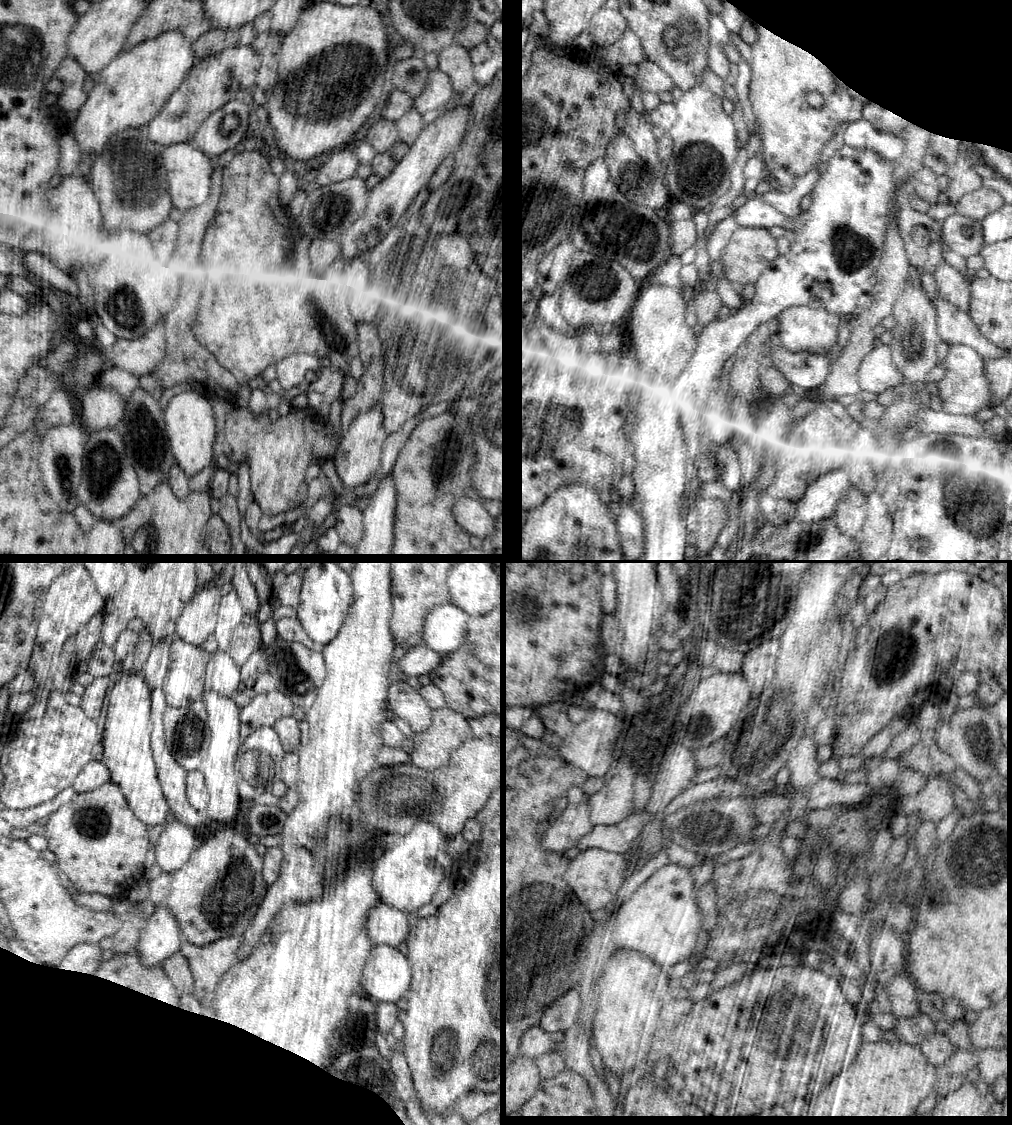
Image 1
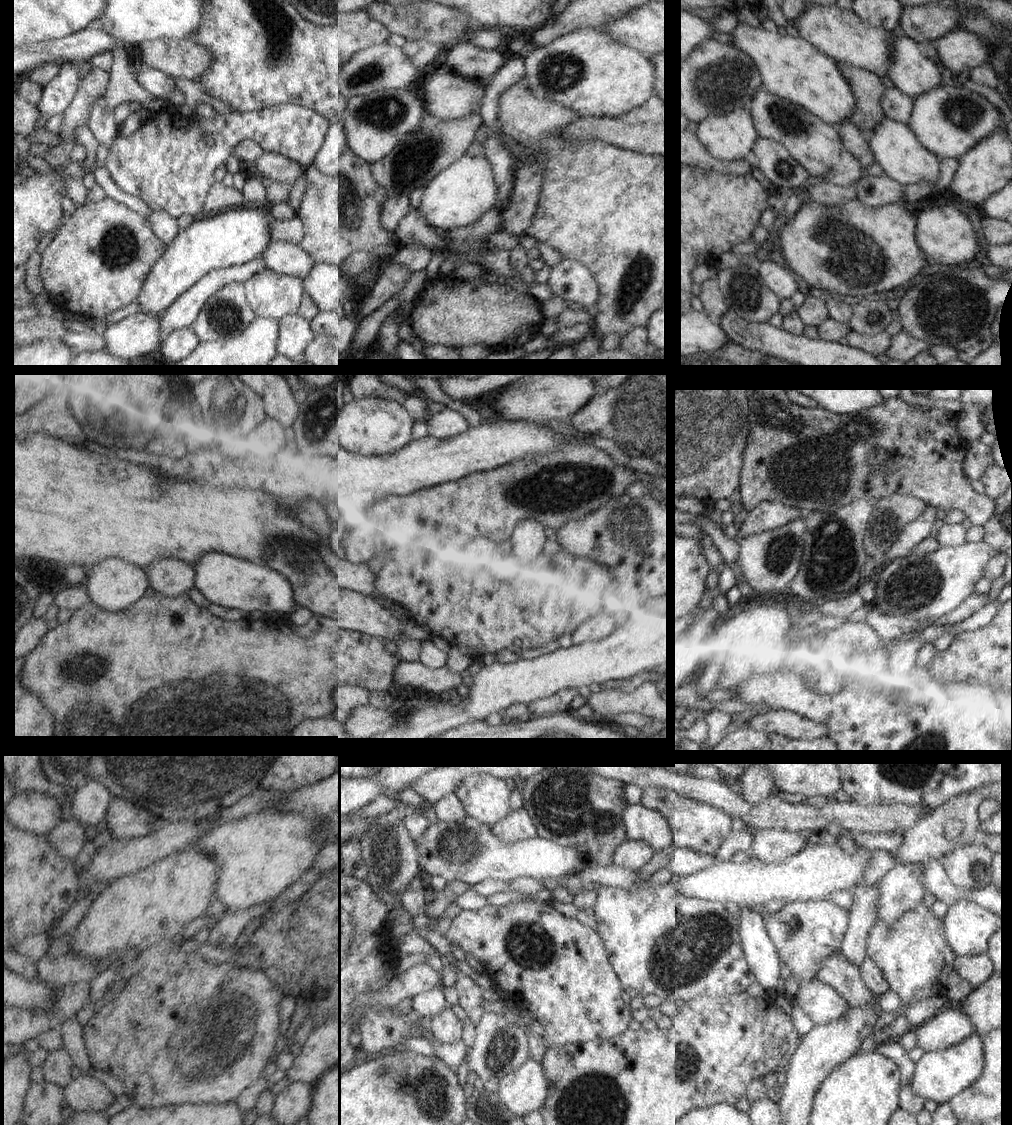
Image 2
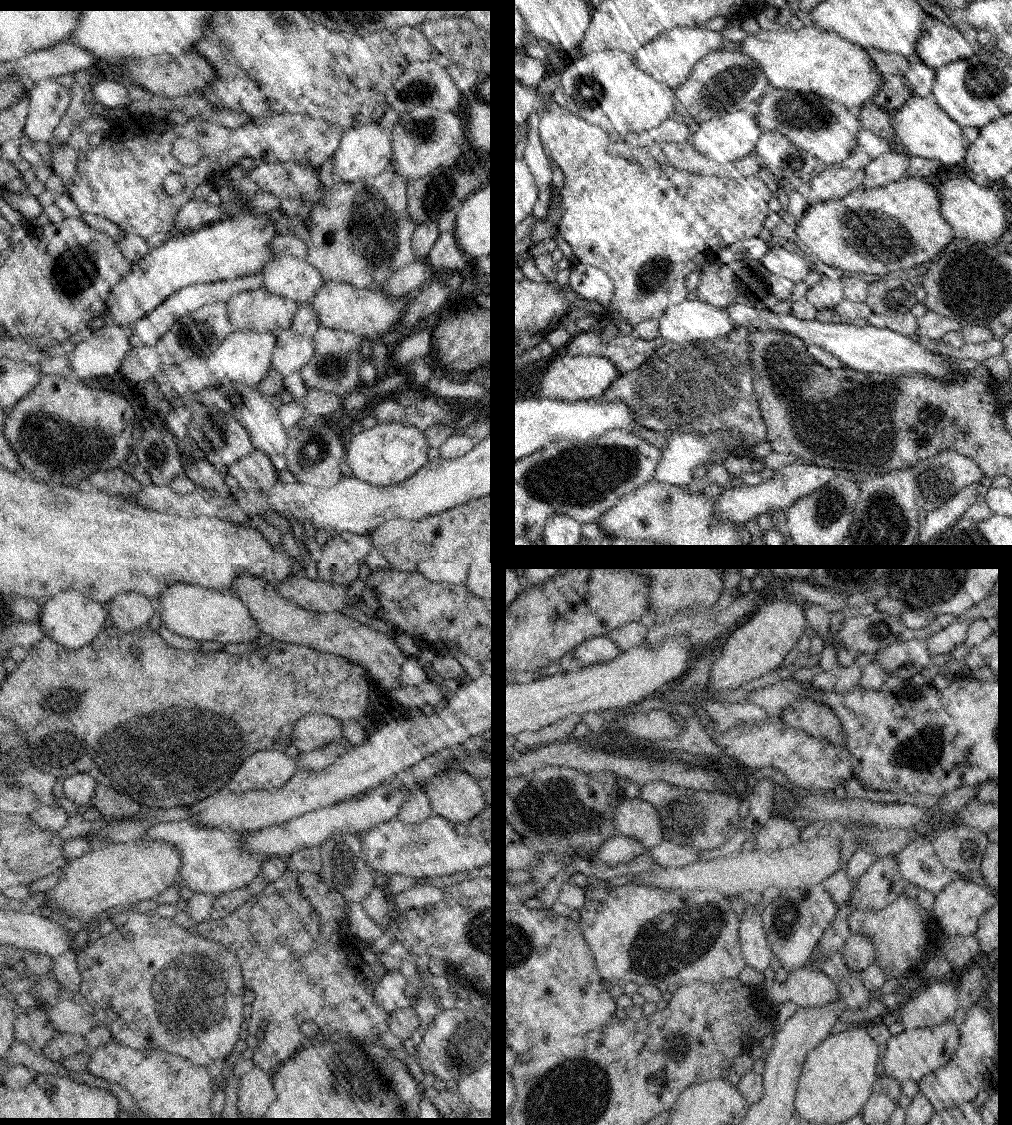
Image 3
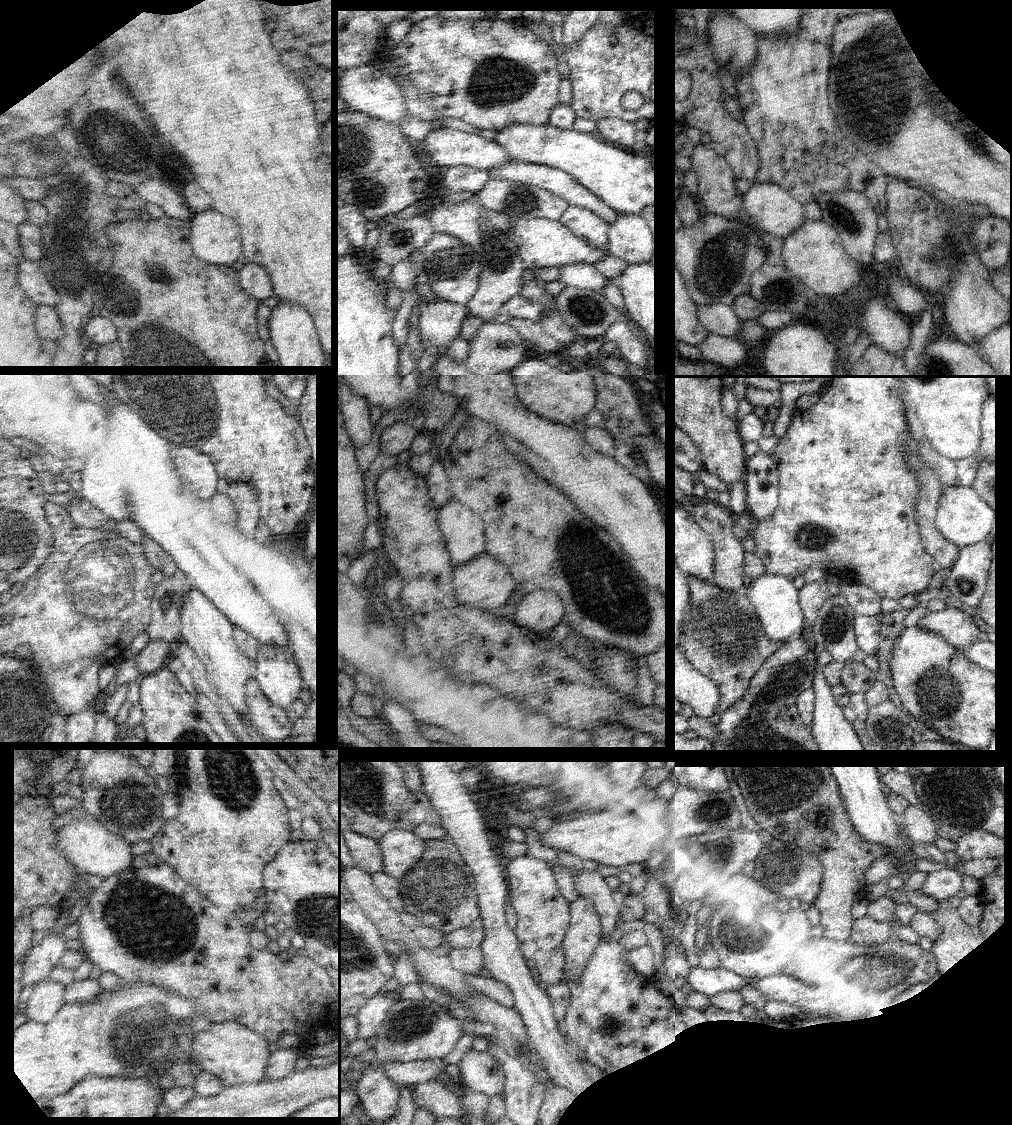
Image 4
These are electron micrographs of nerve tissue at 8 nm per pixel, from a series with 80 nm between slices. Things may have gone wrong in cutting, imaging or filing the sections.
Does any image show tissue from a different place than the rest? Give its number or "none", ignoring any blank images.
none

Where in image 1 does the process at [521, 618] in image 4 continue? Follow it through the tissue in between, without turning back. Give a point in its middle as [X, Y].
[473, 515]

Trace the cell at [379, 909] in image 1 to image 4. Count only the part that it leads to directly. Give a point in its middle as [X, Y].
[255, 280]

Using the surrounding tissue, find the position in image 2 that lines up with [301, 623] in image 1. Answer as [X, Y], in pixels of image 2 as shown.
[341, 416]

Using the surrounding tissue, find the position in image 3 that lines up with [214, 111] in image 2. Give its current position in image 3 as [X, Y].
[196, 127]

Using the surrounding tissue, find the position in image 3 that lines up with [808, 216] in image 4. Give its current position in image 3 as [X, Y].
[401, 117]

